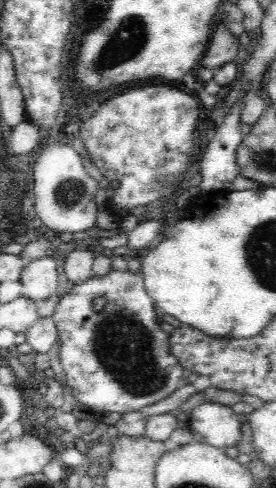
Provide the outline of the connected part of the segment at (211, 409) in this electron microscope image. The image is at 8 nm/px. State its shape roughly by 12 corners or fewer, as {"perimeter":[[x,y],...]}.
{"perimeter":[[203,403],[186,426],[197,441],[223,451],[242,436],[242,415]]}

